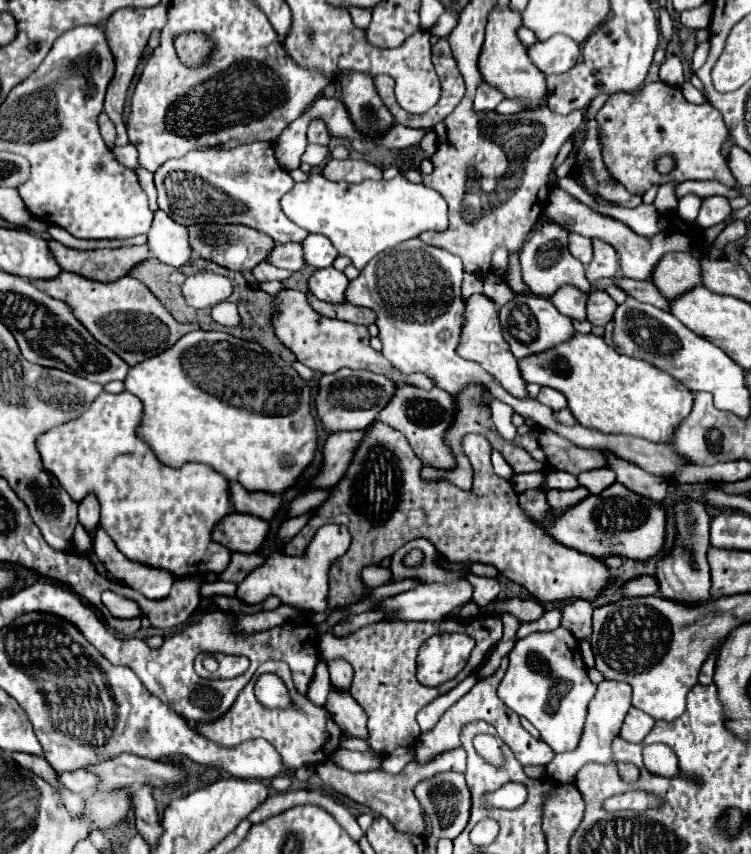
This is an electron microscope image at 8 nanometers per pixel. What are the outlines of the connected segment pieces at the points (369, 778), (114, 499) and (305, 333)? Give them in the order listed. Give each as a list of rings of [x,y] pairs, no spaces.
[[[456,748],[450,752],[442,752],[442,756],[434,756],[434,760],[430,764],[418,764],[418,760],[412,760],[398,776],[390,776],[384,770],[376,770],[376,772],[366,772],[366,774],[352,774],[344,768],[338,768],[336,764],[322,762],[316,766],[316,774],[320,776],[320,780],[330,786],[332,790],[336,790],[338,794],[344,794],[348,798],[352,798],[358,804],[368,806],[370,810],[374,810],[376,814],[384,816],[396,830],[406,832],[406,834],[416,834],[416,836],[424,836],[426,832],[426,820],[422,816],[422,806],[416,800],[412,788],[424,780],[430,778],[438,772],[448,772],[448,770],[456,770],[456,772],[466,772],[466,752],[464,748]]]
[[[130,392],[100,394],[78,420],[62,424],[38,438],[44,466],[58,478],[60,486],[72,496],[72,500],[80,502],[88,492],[98,496],[102,506],[102,528],[128,560],[168,570],[178,578],[202,576],[208,572],[222,574],[230,564],[232,552],[212,540],[212,530],[226,514],[234,512],[230,502],[230,482],[206,464],[184,464],[182,468],[162,464],[154,450],[136,434],[142,414],[142,402]]]
[[[284,290],[276,296],[276,314],[274,314],[274,332],[280,338],[284,346],[288,346],[296,358],[312,368],[318,374],[330,374],[338,372],[340,368],[368,368],[372,372],[384,374],[396,382],[408,382],[418,388],[436,388],[434,380],[430,380],[426,374],[410,374],[404,376],[404,372],[398,372],[384,356],[382,352],[376,352],[370,348],[370,334],[366,326],[358,326],[352,322],[342,322],[342,320],[332,320],[326,316],[320,316],[310,308],[306,294],[298,290]]]

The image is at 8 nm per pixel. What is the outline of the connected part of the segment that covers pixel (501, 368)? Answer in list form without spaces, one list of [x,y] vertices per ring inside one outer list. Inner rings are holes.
[[[472,294],[470,298],[466,298],[466,320],[462,324],[462,336],[460,336],[460,342],[458,342],[456,352],[462,358],[480,364],[510,394],[522,398],[522,396],[528,396],[526,394],[526,382],[522,380],[522,374],[518,370],[518,360],[510,352],[510,346],[506,344],[506,340],[502,336],[502,326],[500,326],[500,320],[498,320],[498,310],[500,308],[486,294]]]

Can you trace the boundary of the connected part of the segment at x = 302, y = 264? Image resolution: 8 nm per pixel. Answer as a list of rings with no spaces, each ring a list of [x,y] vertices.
[[[288,242],[288,244],[276,244],[272,254],[268,256],[268,262],[278,266],[278,268],[286,268],[290,272],[296,272],[296,270],[302,270],[306,268],[306,260],[304,260],[304,252],[302,252],[302,246],[300,244],[294,244],[294,242]]]

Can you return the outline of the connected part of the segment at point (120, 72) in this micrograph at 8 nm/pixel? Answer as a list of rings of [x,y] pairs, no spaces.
[[[158,4],[158,6],[152,6],[152,8],[120,8],[110,16],[110,20],[106,24],[106,38],[108,38],[110,50],[112,50],[114,60],[116,60],[116,74],[114,74],[114,78],[108,86],[108,92],[106,92],[104,112],[110,116],[110,120],[116,126],[116,134],[118,134],[116,146],[128,144],[128,134],[126,134],[126,124],[124,124],[122,112],[124,112],[124,98],[128,96],[128,88],[130,88],[130,82],[134,78],[136,66],[140,62],[140,56],[142,56],[142,52],[148,44],[148,38],[150,38],[152,30],[164,28],[166,20],[168,20],[168,8],[164,4]]]

